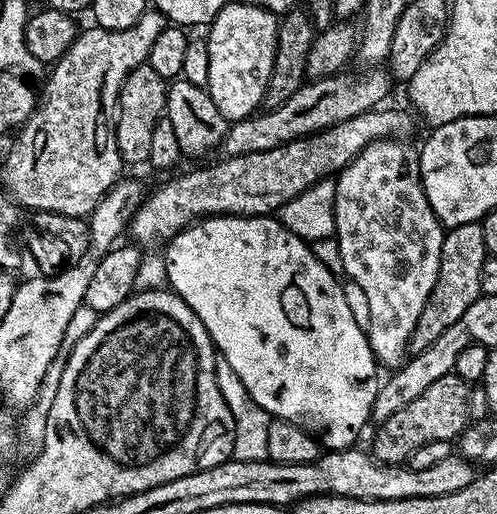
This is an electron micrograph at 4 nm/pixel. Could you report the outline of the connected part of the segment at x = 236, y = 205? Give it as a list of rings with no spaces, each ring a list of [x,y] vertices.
[[[385,108],[370,109],[330,129],[323,129],[310,137],[301,137],[271,151],[255,151],[251,155],[235,157],[222,156],[221,161],[214,165],[183,173],[146,196],[130,220],[128,236],[133,236],[130,238],[138,246],[153,251],[156,245],[168,245],[175,235],[182,233],[194,221],[206,217],[264,217],[276,214],[287,203],[291,203],[291,199],[307,191],[307,187],[347,168],[367,146],[389,138],[412,138],[414,114]]]

